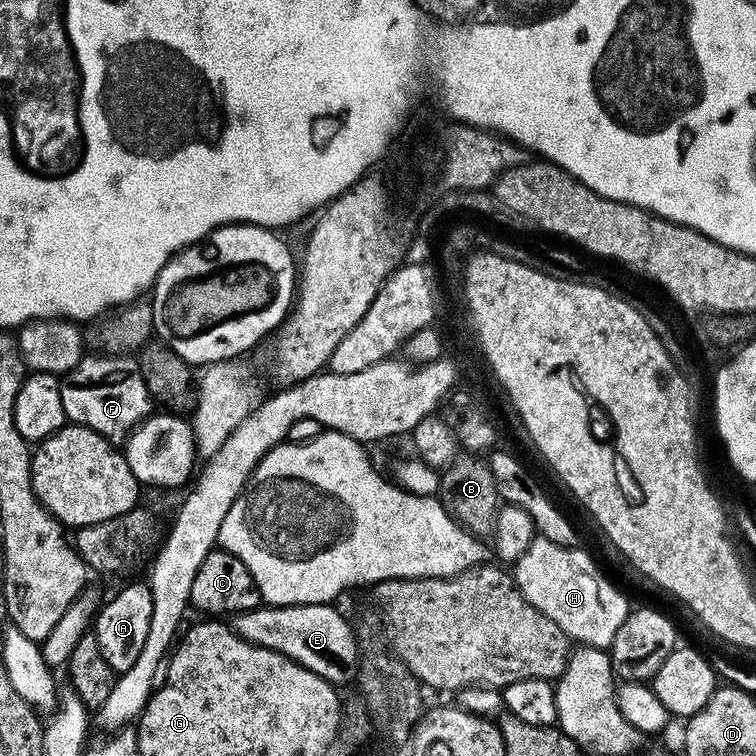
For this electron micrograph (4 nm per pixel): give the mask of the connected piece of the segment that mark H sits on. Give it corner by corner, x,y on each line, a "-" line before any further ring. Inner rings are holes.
537,535
530,542
526,554
514,565
514,579
518,590
550,622
563,630
569,641
589,648
611,649
618,626
626,622
630,611
628,600
600,573
600,568
580,549
563,548

